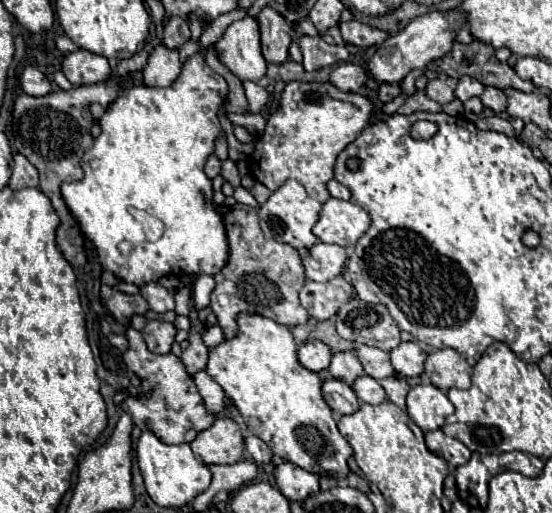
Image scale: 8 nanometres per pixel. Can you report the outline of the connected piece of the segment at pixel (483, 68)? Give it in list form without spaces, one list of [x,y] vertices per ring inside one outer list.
[[[472,41],[470,45],[456,45],[450,55],[440,59],[440,69],[448,77],[462,77],[470,75],[478,79],[482,85],[492,85],[498,89],[514,87],[520,91],[534,91],[534,85],[520,79],[508,63],[502,63],[494,55],[494,47],[482,41]]]

